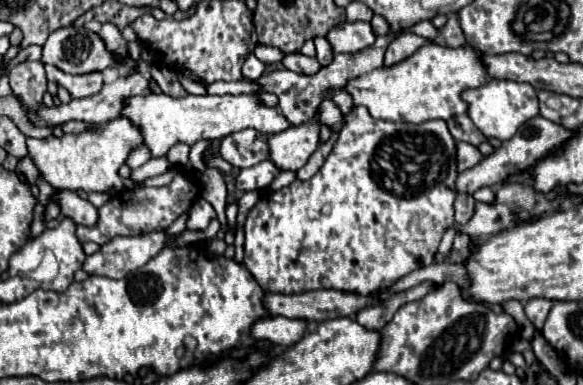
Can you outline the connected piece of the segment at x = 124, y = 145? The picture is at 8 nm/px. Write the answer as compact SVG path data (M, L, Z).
M125 118L111 120L99 128L93 128L91 132L81 134L63 134L61 138L49 136L43 140L27 138L27 150L29 158L37 166L43 180L47 180L55 190L85 190L85 192L105 192L109 188L115 190L131 190L135 186L163 186L169 184L179 169L187 170L184 165L174 165L164 174L150 178L142 183L123 180L117 176L119 166L125 162L129 152L141 144L143 136L141 132Z

